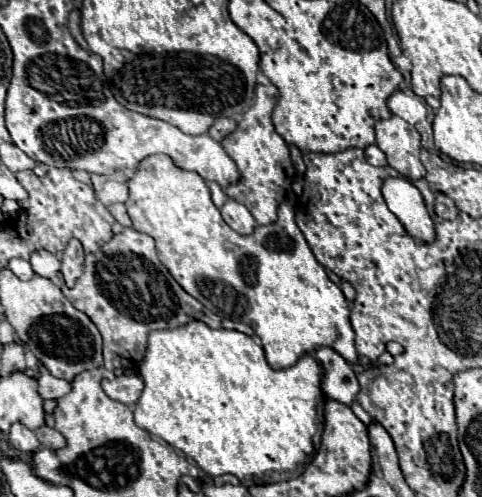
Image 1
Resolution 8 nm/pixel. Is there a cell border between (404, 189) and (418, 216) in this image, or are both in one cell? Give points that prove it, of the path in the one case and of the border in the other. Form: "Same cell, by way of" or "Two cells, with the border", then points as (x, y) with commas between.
Same cell, by way of (406, 204)

